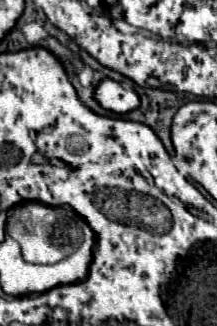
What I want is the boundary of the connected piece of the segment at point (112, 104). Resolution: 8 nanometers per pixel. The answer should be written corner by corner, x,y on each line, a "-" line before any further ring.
103,78
95,86
93,98
97,100
99,106
103,106
105,110
111,110
115,114
127,114
127,112
139,108
139,104
141,104
139,94
135,90
127,90
111,78

